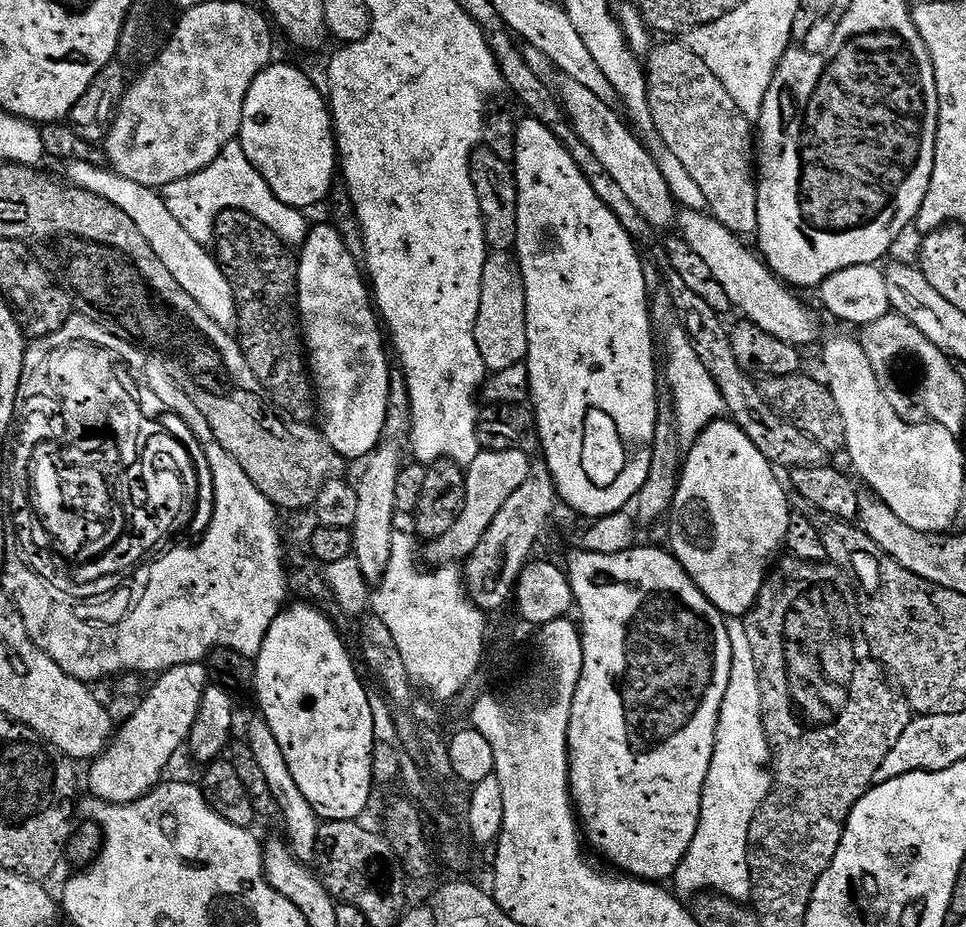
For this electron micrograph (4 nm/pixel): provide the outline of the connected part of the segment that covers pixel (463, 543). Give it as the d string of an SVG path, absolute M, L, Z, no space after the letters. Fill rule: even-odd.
M481 450L474 458L474 462L467 465L464 482L464 507L456 517L452 528L441 533L431 541L428 556L437 565L443 566L453 562L460 562L467 558L478 546L479 540L485 534L490 522L506 498L517 490L527 476L529 453L518 450Z

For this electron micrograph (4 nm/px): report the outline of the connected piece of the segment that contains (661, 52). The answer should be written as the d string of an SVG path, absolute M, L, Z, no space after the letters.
M666 42L658 45L646 60L649 73L652 124L662 138L663 147L686 167L694 182L707 198L711 215L732 233L755 235L757 230L757 181L754 167L754 128L739 110L733 96L706 62L685 43Z

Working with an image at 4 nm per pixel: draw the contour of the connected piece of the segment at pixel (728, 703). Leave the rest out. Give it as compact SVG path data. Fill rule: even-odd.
M743 619L728 620L730 634L730 686L722 698L714 758L706 786L702 790L702 810L694 842L674 877L675 891L691 894L715 894L728 900L748 902L752 899L752 871L748 865L748 835L756 812L772 793L774 773L772 751L764 733L764 711L760 671L750 646L748 625Z

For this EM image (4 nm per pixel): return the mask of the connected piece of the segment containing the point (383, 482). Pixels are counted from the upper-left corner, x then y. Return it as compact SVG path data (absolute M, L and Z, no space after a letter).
M382 444L365 463L366 474L357 481L358 509L355 520L350 527L353 541L353 555L357 564L370 584L379 583L390 562L393 549L393 534L396 531L394 516L396 514L396 494L400 478L400 454L392 446Z

